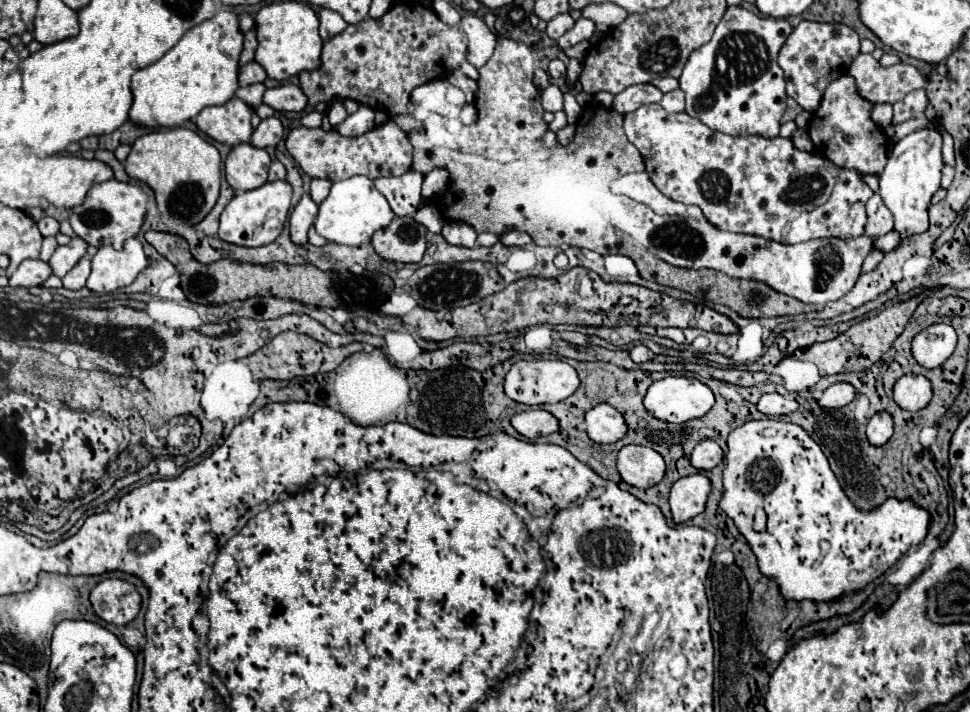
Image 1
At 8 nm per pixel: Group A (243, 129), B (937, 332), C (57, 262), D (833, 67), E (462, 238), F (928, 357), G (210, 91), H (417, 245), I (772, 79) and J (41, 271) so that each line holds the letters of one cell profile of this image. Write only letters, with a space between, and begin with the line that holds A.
A
B F
C
D
E
G
H
I
J

